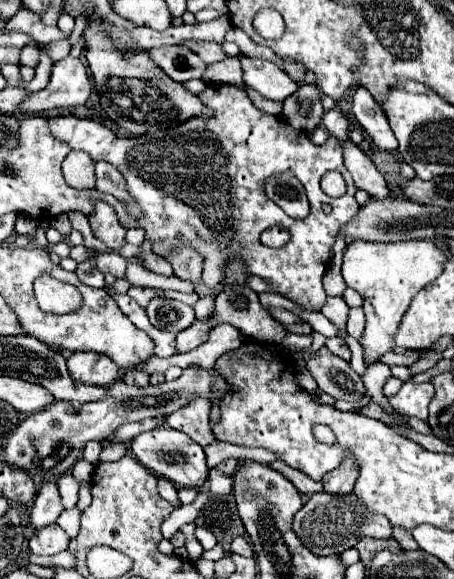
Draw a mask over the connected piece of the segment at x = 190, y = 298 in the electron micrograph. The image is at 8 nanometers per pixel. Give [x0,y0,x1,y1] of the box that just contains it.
[156,289,199,307]

